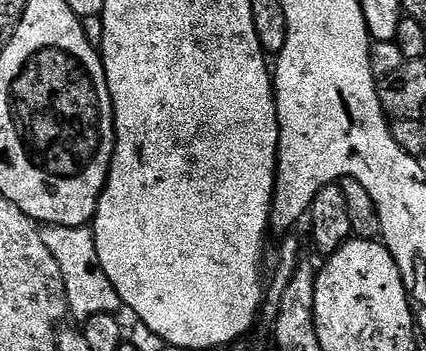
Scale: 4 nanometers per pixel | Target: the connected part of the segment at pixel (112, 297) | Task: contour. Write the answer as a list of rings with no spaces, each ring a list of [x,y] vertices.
[[[43,225],[41,231],[44,248],[52,252],[56,264],[60,264],[60,276],[64,276],[64,292],[69,317],[85,320],[101,314],[117,315],[123,309],[123,304],[112,280],[108,280],[108,276],[104,276],[104,268],[100,268],[100,256],[96,256],[93,229],[89,225],[76,228]]]

